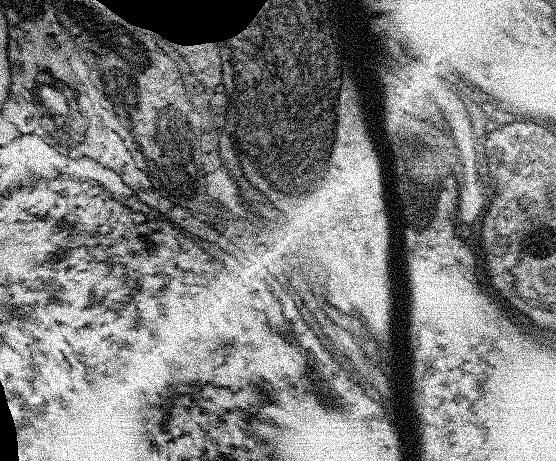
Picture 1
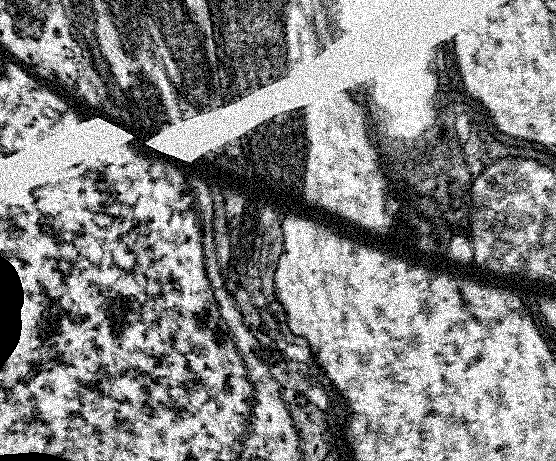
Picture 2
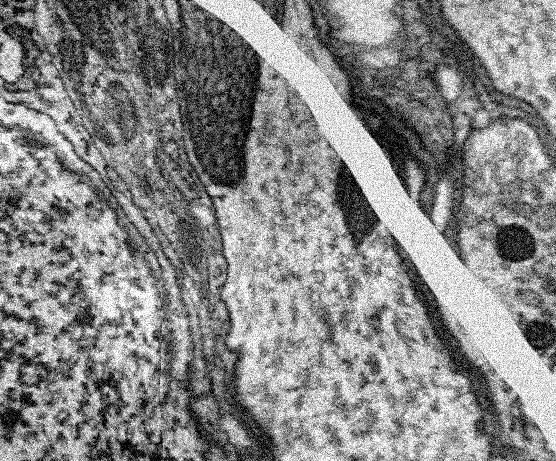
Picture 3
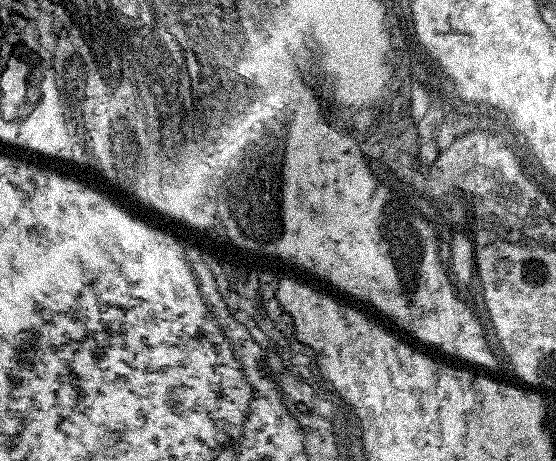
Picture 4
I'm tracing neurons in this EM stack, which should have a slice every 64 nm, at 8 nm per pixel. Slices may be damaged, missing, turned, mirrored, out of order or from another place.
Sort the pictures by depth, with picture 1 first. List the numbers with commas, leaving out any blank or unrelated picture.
1, 3, 4, 2

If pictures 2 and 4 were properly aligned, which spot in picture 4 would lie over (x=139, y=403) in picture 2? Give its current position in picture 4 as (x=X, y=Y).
(x=127, y=408)

